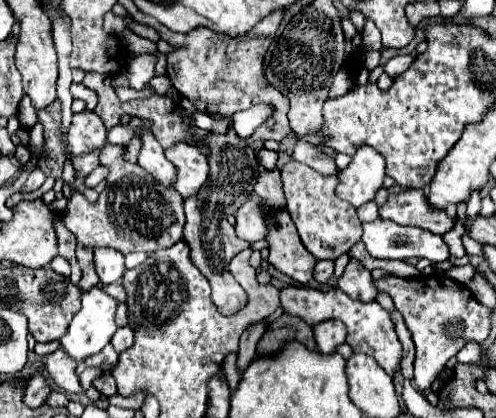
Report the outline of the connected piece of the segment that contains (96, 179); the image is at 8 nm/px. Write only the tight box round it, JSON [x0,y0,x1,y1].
[83,166,107,188]

